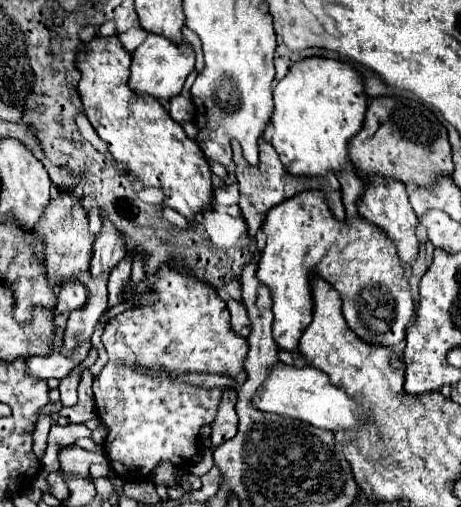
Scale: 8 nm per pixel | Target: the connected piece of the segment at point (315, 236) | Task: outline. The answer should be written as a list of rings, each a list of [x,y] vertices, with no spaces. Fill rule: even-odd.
[[[306,190],[300,192],[282,204],[276,204],[262,224],[262,232],[266,238],[266,248],[262,250],[262,258],[258,262],[256,276],[262,284],[270,288],[272,300],[274,300],[274,340],[280,348],[298,354],[298,340],[304,332],[304,328],[312,320],[312,296],[310,296],[310,274],[322,276],[326,282],[336,286],[342,306],[344,306],[344,318],[348,326],[358,334],[358,338],[370,342],[370,344],[386,344],[396,346],[404,340],[406,324],[414,316],[414,300],[408,290],[406,280],[406,268],[402,268],[394,242],[386,240],[374,224],[366,224],[362,216],[356,216],[354,220],[336,220],[332,210],[328,208],[328,202],[320,190]]]

